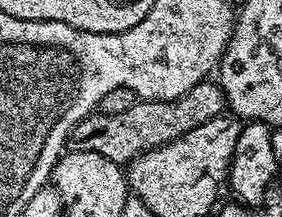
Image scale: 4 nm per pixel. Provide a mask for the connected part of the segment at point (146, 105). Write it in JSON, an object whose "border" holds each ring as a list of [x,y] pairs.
{"border":[[[209,83],[197,84],[178,100],[138,99],[137,104],[131,106],[131,110],[123,110],[123,114],[108,116],[100,110],[94,111],[69,132],[68,147],[75,152],[103,154],[103,158],[111,158],[111,162],[128,165],[136,156],[177,140],[183,134],[195,130],[195,126],[203,126],[203,122],[211,122],[211,118],[226,111],[225,94],[221,91],[220,83]]]}

